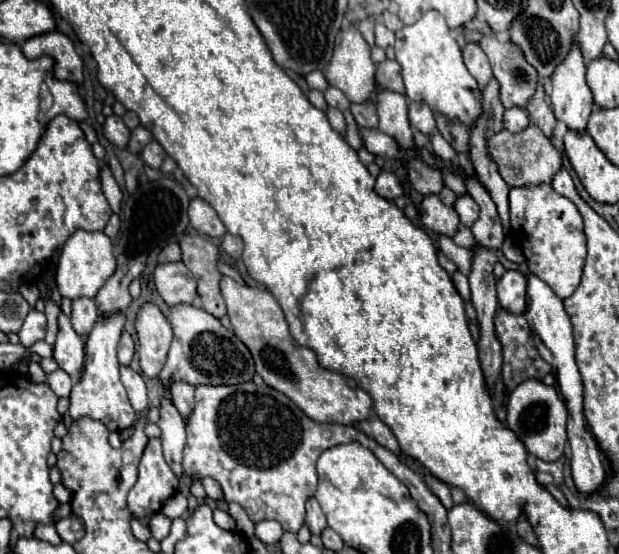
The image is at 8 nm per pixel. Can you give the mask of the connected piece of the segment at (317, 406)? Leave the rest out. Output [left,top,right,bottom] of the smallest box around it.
[221,277,373,425]

